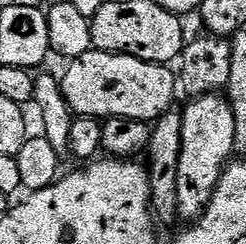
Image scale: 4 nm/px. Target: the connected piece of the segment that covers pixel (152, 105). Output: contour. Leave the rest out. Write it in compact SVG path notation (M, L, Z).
M90 50L68 63L60 75L61 91L74 115L82 118L130 118L152 124L174 109L178 101L177 76L168 65L139 60L126 54Z

